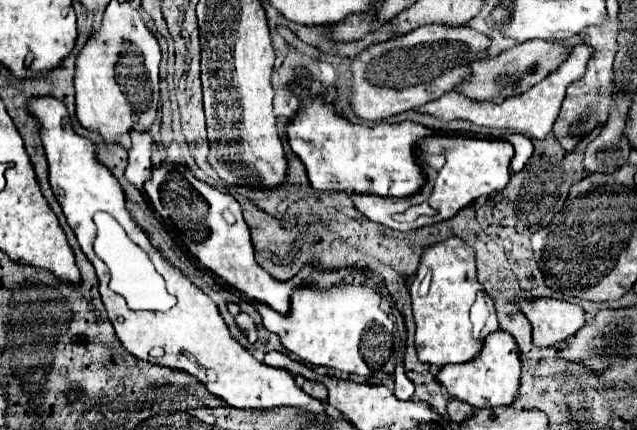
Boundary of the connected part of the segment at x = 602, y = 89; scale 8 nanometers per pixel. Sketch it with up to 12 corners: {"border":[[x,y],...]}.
{"border":[[617,26],[581,30],[593,48],[553,134],[565,150],[609,118]]}

